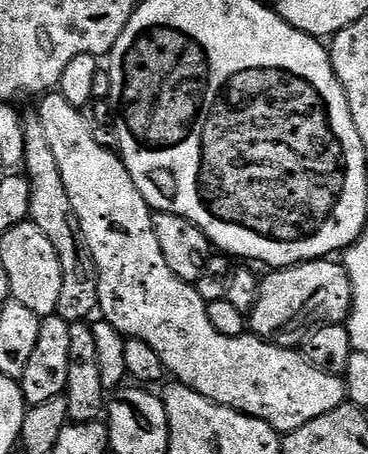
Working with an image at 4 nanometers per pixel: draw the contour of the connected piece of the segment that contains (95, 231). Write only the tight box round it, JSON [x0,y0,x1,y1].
[36,91,347,435]

